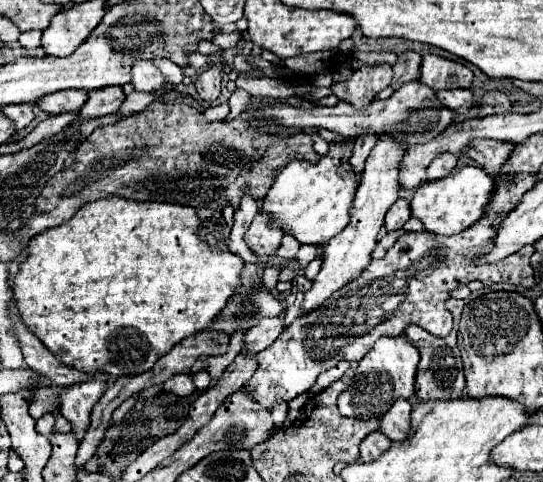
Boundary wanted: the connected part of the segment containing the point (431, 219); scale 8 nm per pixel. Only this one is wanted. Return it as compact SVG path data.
M459 167L449 177L421 183L409 203L411 215L423 223L425 231L431 231L435 235L461 233L481 219L481 213L485 213L485 205L493 195L493 187L493 177L489 177L481 167Z

